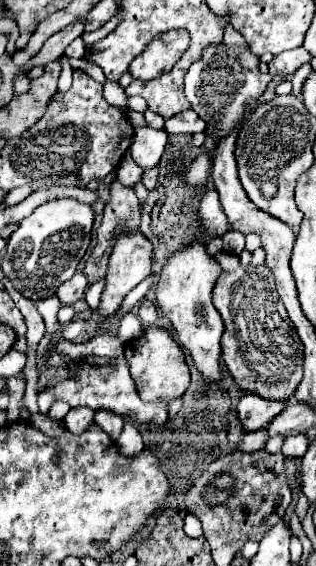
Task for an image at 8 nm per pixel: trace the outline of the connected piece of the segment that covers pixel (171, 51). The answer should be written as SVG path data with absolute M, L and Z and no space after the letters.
M171 29L156 37L129 65L133 79L153 79L163 75L177 63L189 46L189 33L184 29Z

